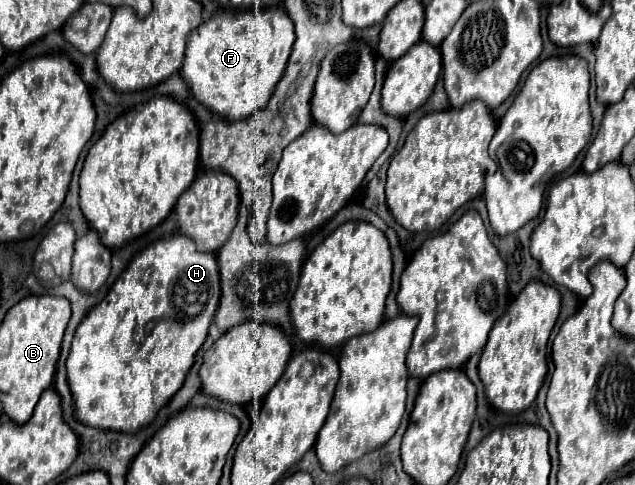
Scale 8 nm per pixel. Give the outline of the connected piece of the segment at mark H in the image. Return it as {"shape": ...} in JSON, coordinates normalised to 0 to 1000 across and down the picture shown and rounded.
{"shape":[[[291,485],[238,501],[209,530],[169,612],[124,666],[106,736],[106,786],[115,810],[115,860],[153,885],[216,893],[285,802],[307,728],[320,711],[345,629],[345,551],[335,522],[310,518]]]}

